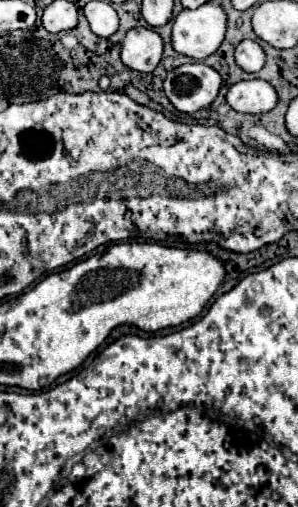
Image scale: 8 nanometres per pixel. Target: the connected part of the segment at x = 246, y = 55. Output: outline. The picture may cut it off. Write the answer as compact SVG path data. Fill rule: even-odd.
M242 40L236 46L236 62L246 72L260 72L264 66L264 50L254 40Z

